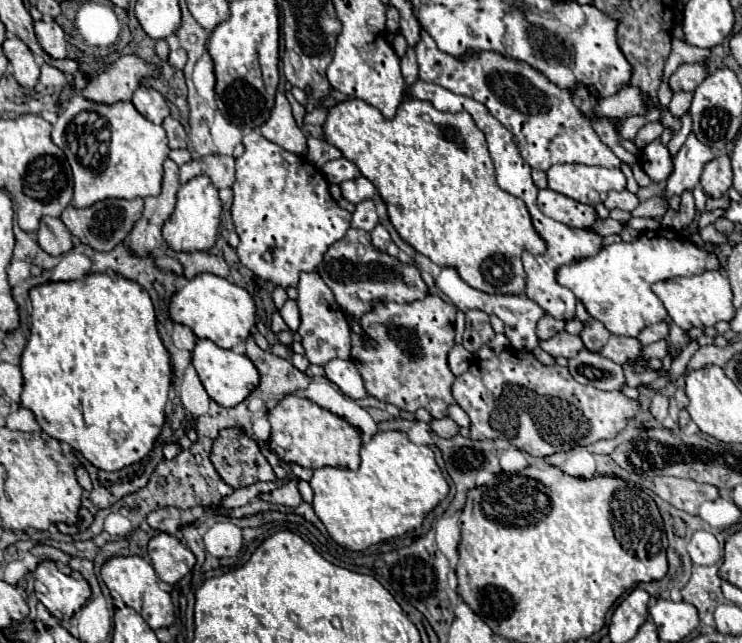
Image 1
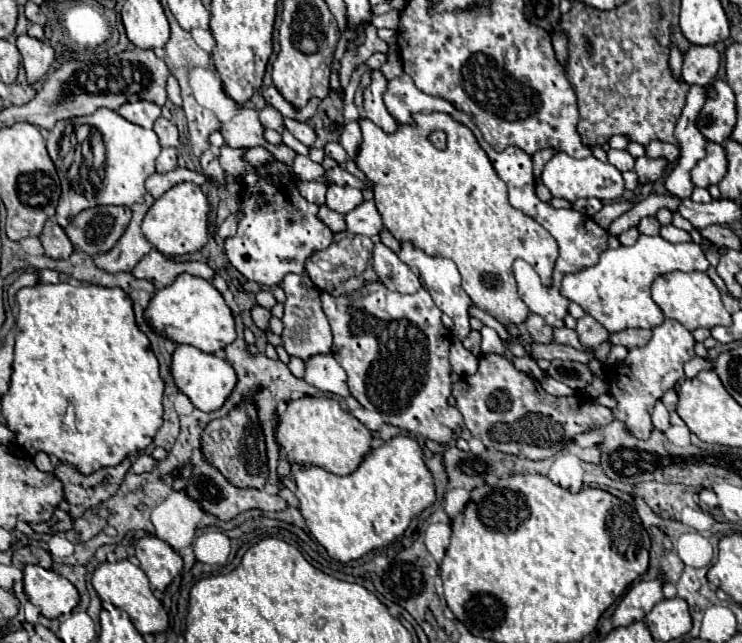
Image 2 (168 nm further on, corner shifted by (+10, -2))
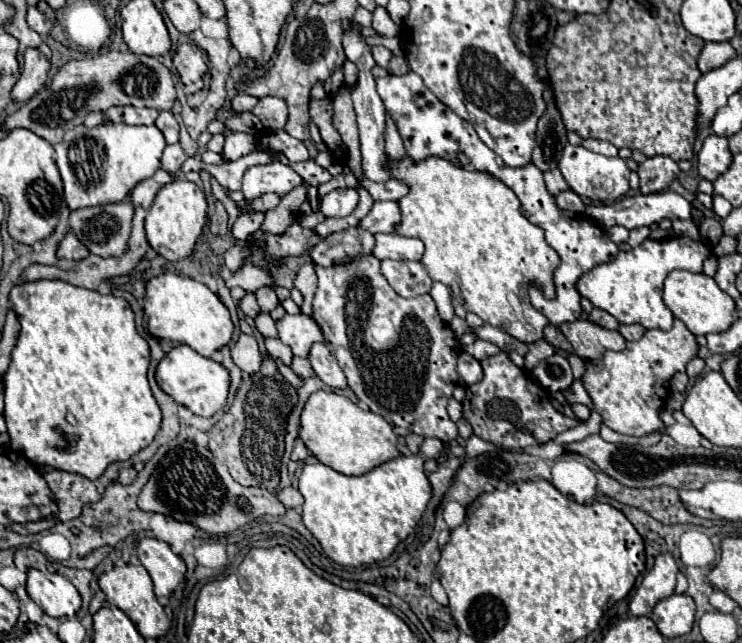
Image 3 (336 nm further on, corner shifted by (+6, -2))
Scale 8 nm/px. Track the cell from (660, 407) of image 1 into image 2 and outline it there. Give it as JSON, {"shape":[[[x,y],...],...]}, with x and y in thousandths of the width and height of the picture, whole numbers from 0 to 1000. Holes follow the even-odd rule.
{"shape":[[[898,496],[892,505],[884,505],[879,512],[879,527],[873,530],[873,537],[849,543],[844,561],[827,571],[819,583],[822,611],[833,624],[833,633],[825,636],[827,649],[841,655],[860,683],[873,683],[881,667],[876,649],[884,624],[892,621],[892,614],[911,599],[911,593],[922,583],[919,568],[933,555],[935,555],[935,524],[930,515],[925,515],[908,496]]]}

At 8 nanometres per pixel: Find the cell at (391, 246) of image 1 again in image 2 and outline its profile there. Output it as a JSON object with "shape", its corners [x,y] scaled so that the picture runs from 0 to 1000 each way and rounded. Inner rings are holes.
{"shape":[[[515,375],[504,378],[501,412],[518,446],[536,456],[561,456],[566,449],[563,431]]]}

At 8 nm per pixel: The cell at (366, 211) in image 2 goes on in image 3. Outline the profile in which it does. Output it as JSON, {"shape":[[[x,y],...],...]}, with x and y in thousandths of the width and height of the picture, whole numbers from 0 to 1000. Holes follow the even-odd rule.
{"shape":[[[507,313],[501,328],[485,344],[499,362],[528,362],[539,347],[539,322],[534,313]]]}

